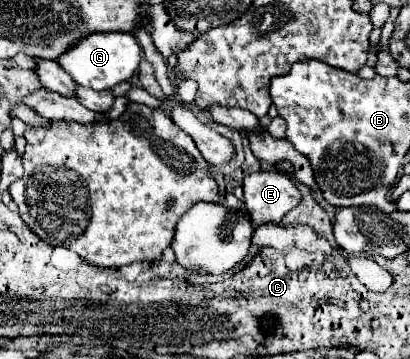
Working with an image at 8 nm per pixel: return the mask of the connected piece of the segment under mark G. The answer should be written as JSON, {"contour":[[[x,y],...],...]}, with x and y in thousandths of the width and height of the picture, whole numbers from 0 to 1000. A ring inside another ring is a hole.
{"contour":[[[229,89],[176,123],[137,173],[180,217],[185,234],[224,251],[263,251],[302,223],[317,223],[341,178],[346,139],[332,106],[312,89]]]}

